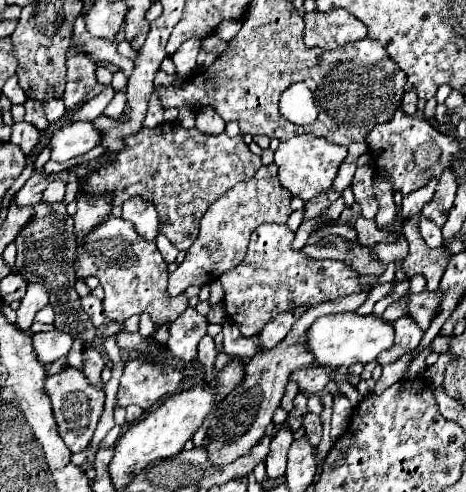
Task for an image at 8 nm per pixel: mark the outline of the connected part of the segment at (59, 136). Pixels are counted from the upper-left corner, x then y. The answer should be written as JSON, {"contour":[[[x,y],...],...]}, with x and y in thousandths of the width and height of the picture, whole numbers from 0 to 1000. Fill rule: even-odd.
{"contour":[[[157,248],[118,268],[109,280],[109,325],[139,329],[187,313],[217,289],[217,268],[195,248]]]}

